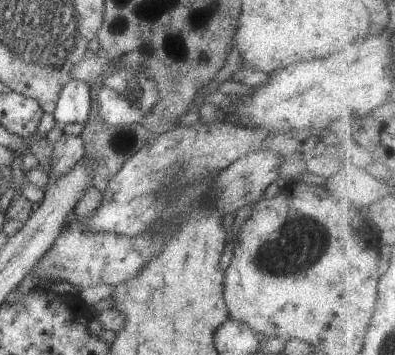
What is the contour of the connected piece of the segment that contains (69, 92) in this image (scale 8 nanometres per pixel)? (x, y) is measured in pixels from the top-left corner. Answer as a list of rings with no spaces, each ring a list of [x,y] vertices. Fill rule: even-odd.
[[[72,80],[59,93],[53,117],[58,125],[85,123],[93,109],[90,85],[85,81]]]

